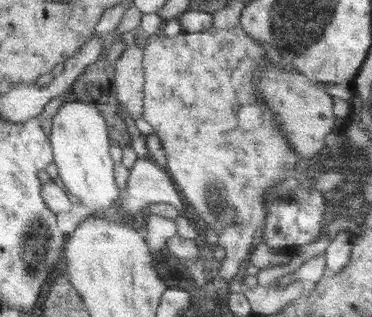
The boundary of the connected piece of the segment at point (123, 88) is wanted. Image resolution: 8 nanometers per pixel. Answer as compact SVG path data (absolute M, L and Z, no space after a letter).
M133 45L116 66L118 97L133 120L144 117L146 107L145 47Z

